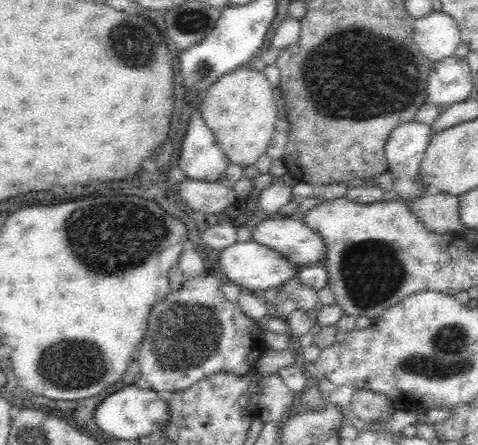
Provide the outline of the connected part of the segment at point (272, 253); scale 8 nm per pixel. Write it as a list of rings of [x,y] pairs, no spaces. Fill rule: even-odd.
[[[252,239],[248,242],[238,241],[230,244],[228,248],[220,251],[217,263],[211,266],[211,270],[223,277],[225,281],[236,284],[247,292],[260,294],[269,288],[282,289],[287,281],[296,277],[300,268],[301,265],[288,260],[284,254]]]

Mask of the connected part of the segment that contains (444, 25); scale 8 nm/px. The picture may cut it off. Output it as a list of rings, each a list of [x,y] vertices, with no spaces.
[[[441,10],[415,19],[412,36],[419,50],[432,62],[454,54],[462,43],[460,25]]]

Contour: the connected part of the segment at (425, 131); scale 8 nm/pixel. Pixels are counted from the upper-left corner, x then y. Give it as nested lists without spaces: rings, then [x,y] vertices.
[[[414,119],[410,122],[399,124],[389,134],[385,152],[388,158],[389,172],[394,175],[393,192],[396,193],[398,199],[402,199],[404,202],[416,201],[425,196],[425,188],[417,182],[417,173],[419,172],[424,152],[434,133],[431,124]]]

